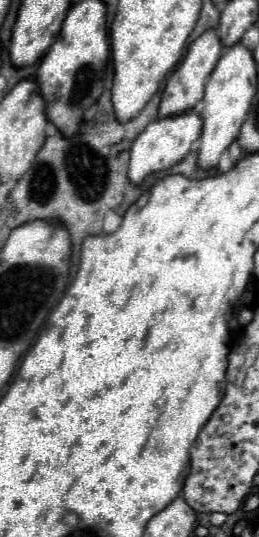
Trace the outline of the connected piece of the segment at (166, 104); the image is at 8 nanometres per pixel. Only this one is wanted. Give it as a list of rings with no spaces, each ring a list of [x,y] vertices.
[[[207,30],[203,32],[187,50],[183,62],[175,68],[175,72],[169,76],[163,96],[161,96],[161,104],[159,104],[159,116],[171,116],[171,112],[187,112],[187,108],[195,108],[197,102],[201,102],[203,98],[203,90],[205,90],[205,82],[211,76],[219,56],[223,52],[223,46],[215,34],[215,30]]]

